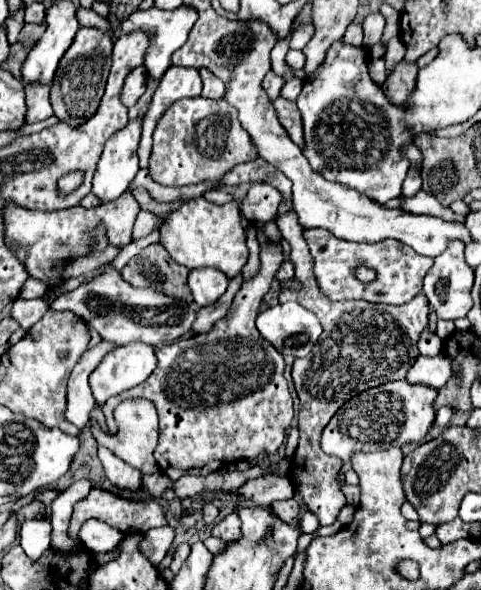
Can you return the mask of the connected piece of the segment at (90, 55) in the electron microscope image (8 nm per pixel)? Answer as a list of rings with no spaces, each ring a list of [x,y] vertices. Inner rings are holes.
[[[95,29],[77,31],[73,45],[69,47],[69,51],[63,55],[59,63],[59,69],[53,79],[53,87],[51,87],[51,105],[59,121],[71,127],[77,127],[89,121],[97,113],[101,95],[105,93],[105,79],[111,67],[111,49],[113,49],[111,33],[103,35]]]

